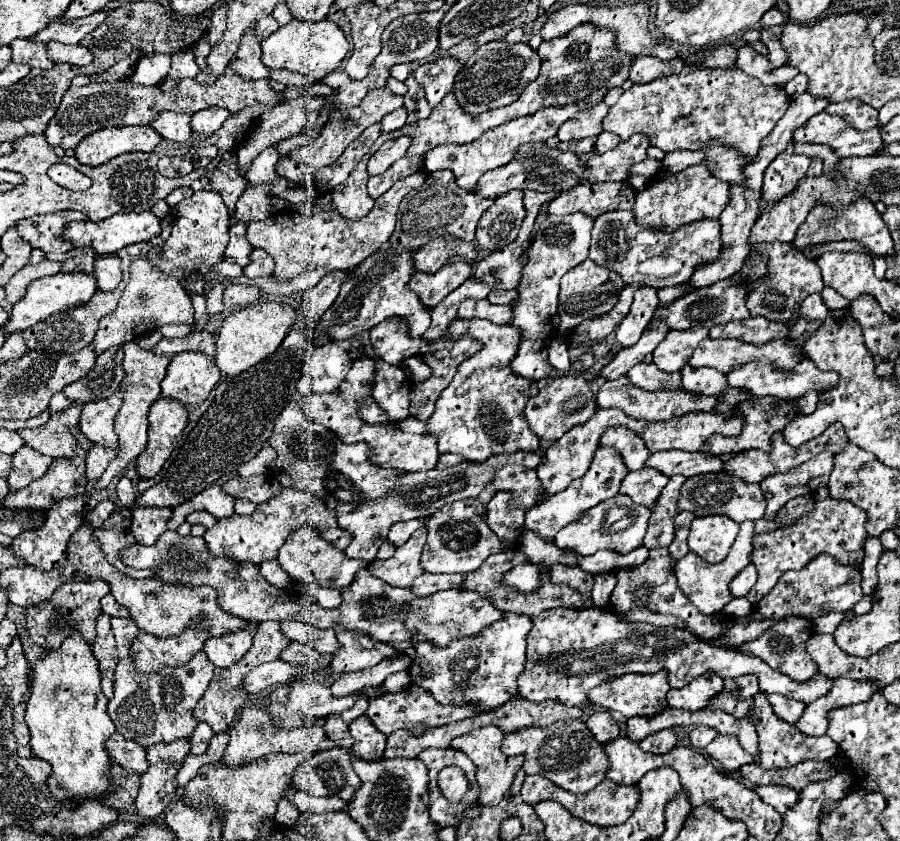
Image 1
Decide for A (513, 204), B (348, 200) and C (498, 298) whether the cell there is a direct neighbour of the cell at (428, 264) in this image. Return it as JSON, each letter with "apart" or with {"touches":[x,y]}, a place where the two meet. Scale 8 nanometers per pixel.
{"A":{"touches":[477,246]},"B":"apart","C":"apart"}

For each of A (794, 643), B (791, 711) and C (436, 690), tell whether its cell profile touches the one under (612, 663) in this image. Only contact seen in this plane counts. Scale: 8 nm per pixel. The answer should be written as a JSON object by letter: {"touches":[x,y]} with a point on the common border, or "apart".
{"A":{"touches":[774,668]},"B":{"touches":[787,697]},"C":{"touches":[525,655]}}

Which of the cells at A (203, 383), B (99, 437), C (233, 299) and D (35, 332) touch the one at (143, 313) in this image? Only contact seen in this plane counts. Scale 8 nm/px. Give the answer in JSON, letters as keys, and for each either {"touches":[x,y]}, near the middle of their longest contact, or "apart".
{"A":"apart","B":"apart","C":"apart","D":{"touches":[98,322]}}

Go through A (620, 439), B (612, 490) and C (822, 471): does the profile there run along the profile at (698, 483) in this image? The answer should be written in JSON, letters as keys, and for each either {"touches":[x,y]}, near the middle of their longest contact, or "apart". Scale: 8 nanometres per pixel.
{"A":"apart","B":"apart","C":{"touches":[764,499]}}

